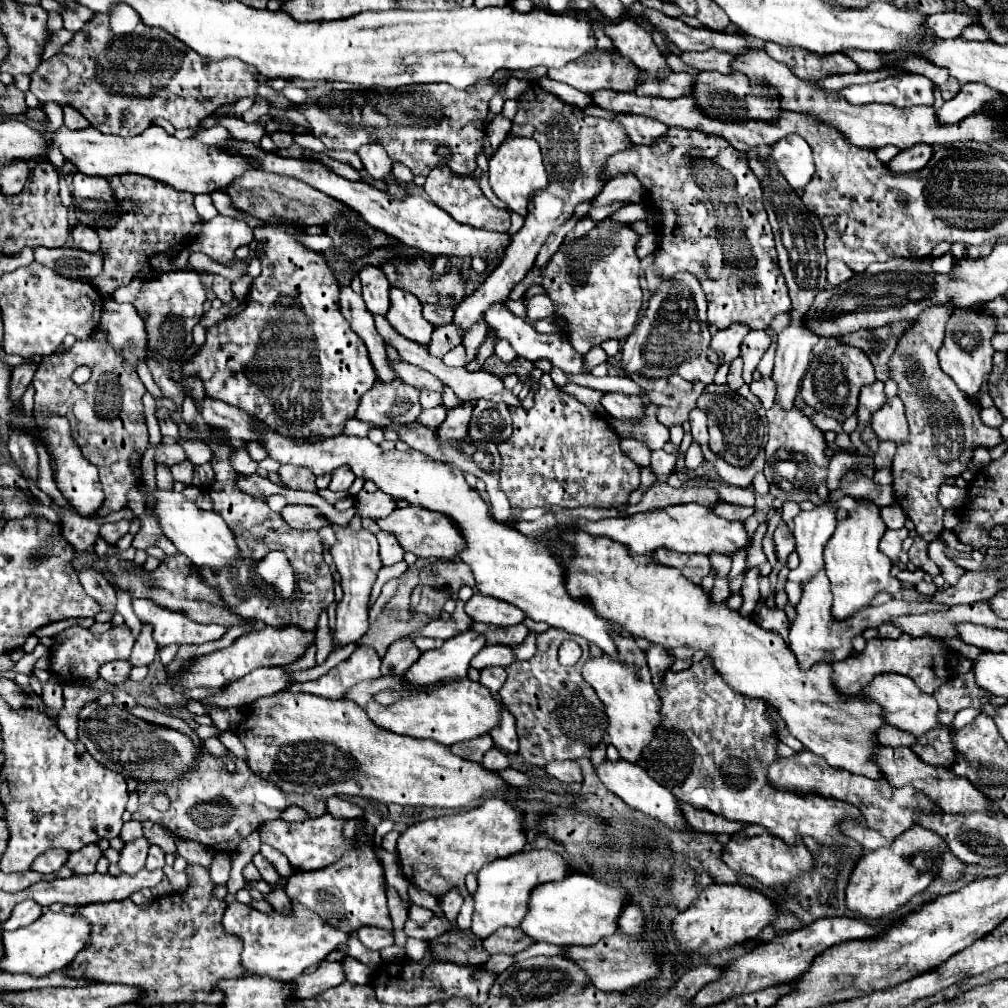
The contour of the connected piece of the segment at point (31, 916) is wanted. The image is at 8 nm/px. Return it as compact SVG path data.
M21 902L19 906L15 906L15 910L11 912L11 918L7 922L3 922L5 930L17 930L21 926L27 926L31 922L35 922L41 916L41 906L35 902Z

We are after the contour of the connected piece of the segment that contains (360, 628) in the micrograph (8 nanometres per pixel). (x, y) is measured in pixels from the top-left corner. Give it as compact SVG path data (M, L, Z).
M337 530L335 534L337 534L337 544L331 548L331 556L333 556L333 562L341 576L343 598L337 604L337 624L335 624L333 642L339 646L345 646L349 642L357 642L369 628L369 624L367 624L369 594L371 594L373 582L377 578L377 572L381 570L383 564L379 558L377 538L371 532L361 530L359 534L349 534L347 530Z

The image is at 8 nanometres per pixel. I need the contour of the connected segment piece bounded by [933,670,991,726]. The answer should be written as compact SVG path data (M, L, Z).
M969 670L967 674L959 674L951 678L951 682L945 682L939 686L939 690L933 692L935 700L939 702L939 722L941 724L951 724L955 714L963 708L983 708L991 704L991 694L977 686L975 682L975 672Z

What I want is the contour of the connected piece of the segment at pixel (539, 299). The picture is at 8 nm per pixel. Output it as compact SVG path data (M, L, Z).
M533 296L531 300L527 300L527 316L531 320L541 320L541 318L553 316L553 312L557 310L553 304L555 302L549 300L547 296Z

